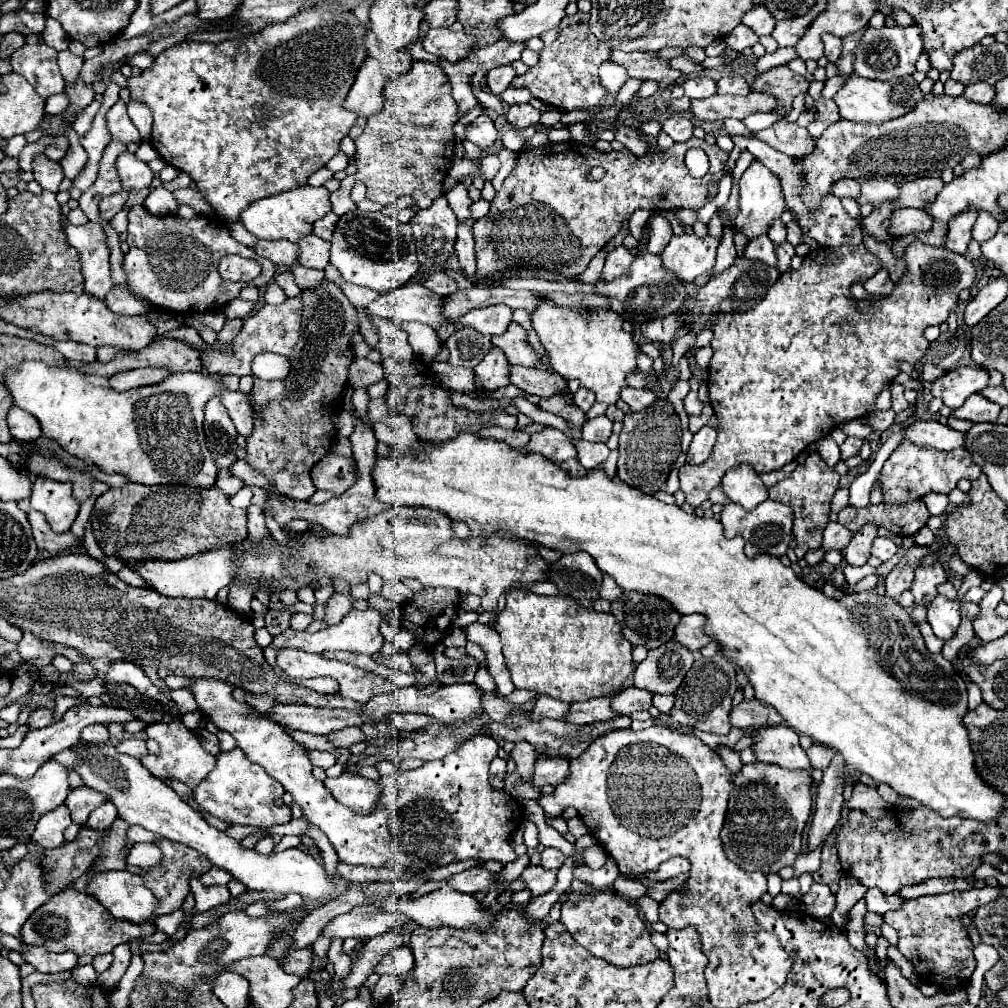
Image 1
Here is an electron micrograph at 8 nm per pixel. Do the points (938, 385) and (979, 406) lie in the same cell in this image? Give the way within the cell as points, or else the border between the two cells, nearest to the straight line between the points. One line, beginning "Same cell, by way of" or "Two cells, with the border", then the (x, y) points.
Two cells, with the border (952, 409), (956, 409), (960, 406), (963, 406), (964, 402), (972, 394), (980, 393)

